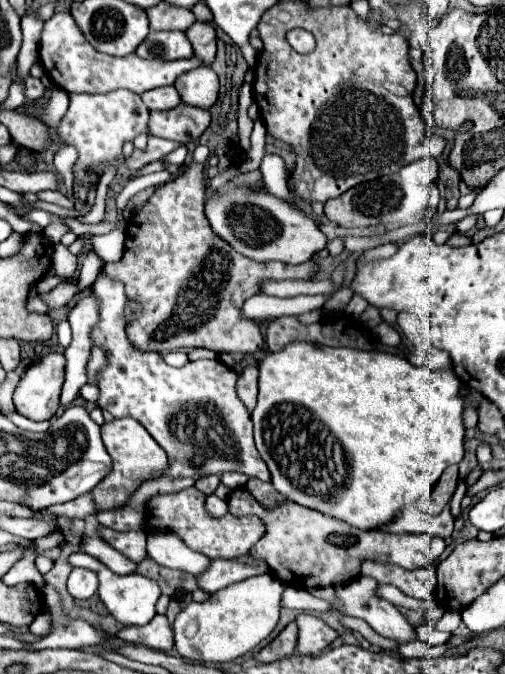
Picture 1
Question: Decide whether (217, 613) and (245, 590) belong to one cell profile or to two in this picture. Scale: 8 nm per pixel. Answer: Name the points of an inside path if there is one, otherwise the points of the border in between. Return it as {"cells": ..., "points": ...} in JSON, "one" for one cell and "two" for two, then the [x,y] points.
{"cells":"one","points":[[231,604]]}

